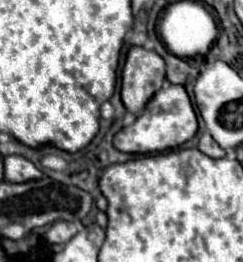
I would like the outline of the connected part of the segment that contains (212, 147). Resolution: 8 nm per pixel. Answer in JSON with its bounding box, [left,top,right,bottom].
[198,133,226,157]

